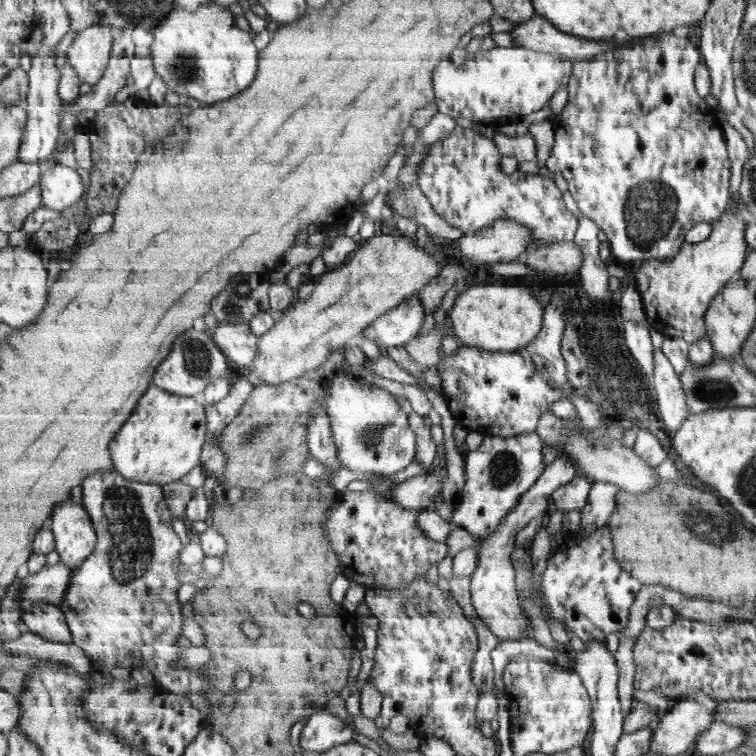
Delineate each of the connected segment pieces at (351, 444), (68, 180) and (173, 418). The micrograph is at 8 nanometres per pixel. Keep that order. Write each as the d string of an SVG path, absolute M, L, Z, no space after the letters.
M337 373L332 380L324 407L330 416L344 470L356 471L357 474L397 474L416 459L418 442L415 426L410 424L408 414L401 410L391 392L377 386L361 384Z
M61 164L45 167L42 173L43 207L62 211L71 208L83 198L81 174Z
M153 384L137 403L135 411L129 420L126 420L124 427L112 440L110 450L115 468L129 481L161 486L177 482L185 474L189 474L195 466L202 464L207 430L208 416L204 403L199 404L195 398L189 396L175 396Z

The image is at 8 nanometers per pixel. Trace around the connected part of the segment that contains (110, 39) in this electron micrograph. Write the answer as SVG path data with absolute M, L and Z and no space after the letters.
M93 25L77 33L67 58L83 83L93 86L101 81L112 58L115 35L116 31L105 25Z

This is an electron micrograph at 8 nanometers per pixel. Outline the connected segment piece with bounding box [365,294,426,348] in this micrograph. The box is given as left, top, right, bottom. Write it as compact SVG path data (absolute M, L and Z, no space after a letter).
M419 294L414 295L375 320L365 332L366 338L373 339L385 348L405 346L413 341L425 324L426 309L419 297Z

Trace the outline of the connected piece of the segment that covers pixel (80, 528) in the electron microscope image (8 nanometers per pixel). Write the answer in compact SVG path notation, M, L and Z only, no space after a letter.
M67 499L55 507L51 518L51 530L56 539L56 552L62 558L63 562L72 569L79 567L81 563L84 563L95 552L98 541L96 529L91 520L91 515L89 515L89 511L85 509L83 502L78 504Z

